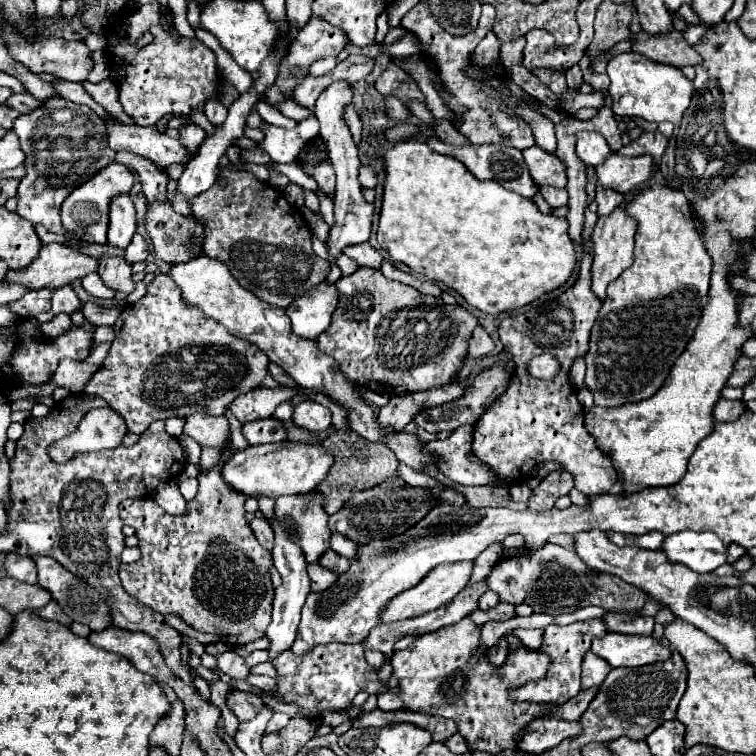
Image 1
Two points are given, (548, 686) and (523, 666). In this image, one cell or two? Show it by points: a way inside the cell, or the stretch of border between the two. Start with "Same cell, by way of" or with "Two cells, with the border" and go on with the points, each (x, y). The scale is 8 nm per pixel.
Two cells, with the border (535, 651), (545, 654), (545, 657), (549, 659), (545, 676), (538, 679), (529, 679), (528, 682), (521, 683), (521, 686), (509, 687), (508, 689)

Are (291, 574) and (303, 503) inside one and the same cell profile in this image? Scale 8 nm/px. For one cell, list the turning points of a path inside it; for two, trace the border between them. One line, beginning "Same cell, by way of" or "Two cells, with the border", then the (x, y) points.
Two cells, with the border (274, 502), (273, 515), (277, 518), (277, 525), (280, 525), (281, 529), (285, 530), (285, 533), (288, 534), (292, 542), (300, 545), (307, 563)

